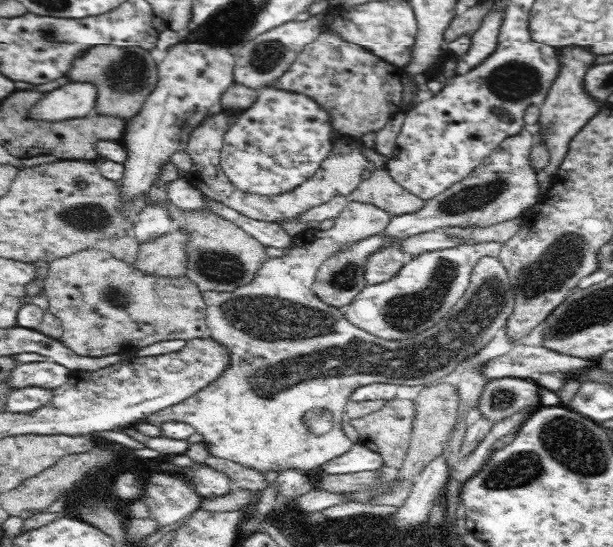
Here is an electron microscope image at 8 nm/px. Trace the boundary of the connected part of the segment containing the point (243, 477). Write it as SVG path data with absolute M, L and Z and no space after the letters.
M209 455L205 462L207 466L223 472L232 481L233 489L245 489L248 491L255 491L258 489L264 490L268 485L265 483L263 474L243 467L239 463L231 460L213 457Z

